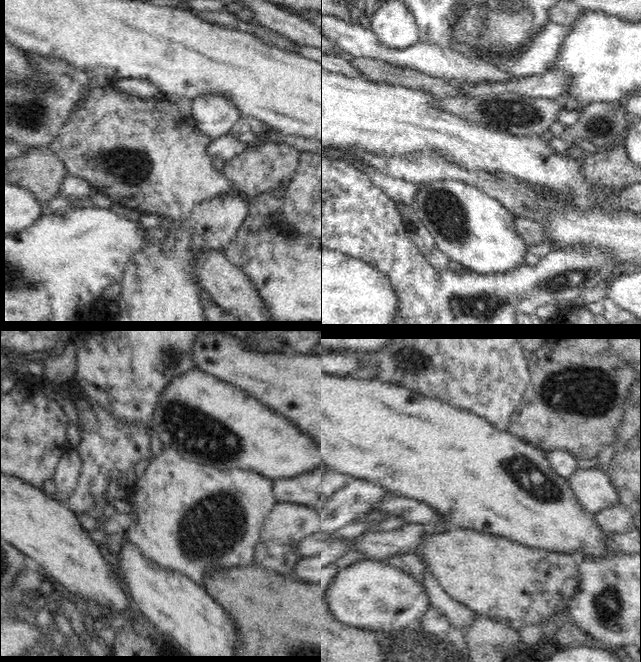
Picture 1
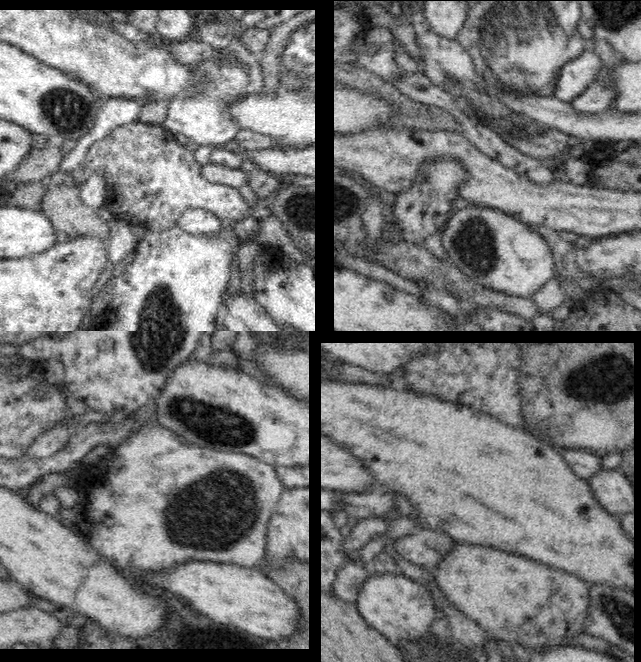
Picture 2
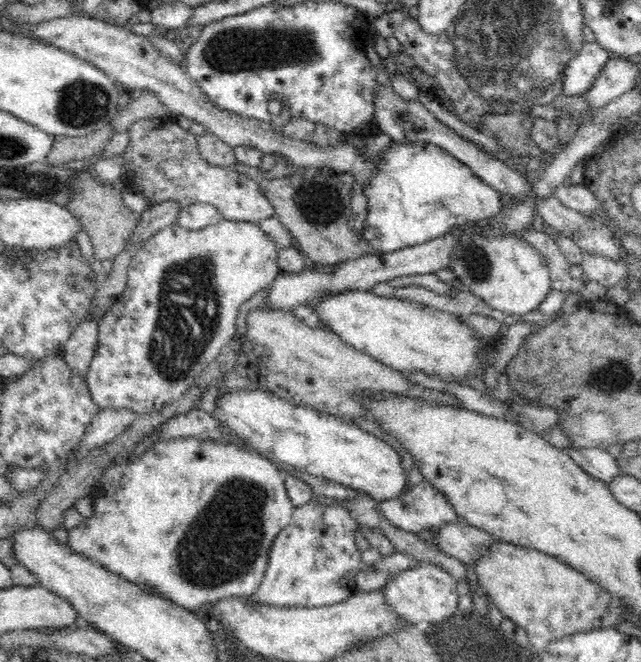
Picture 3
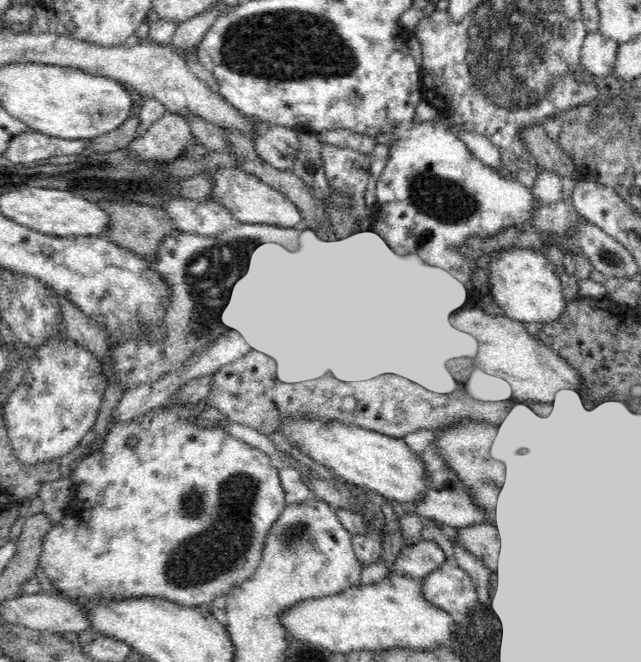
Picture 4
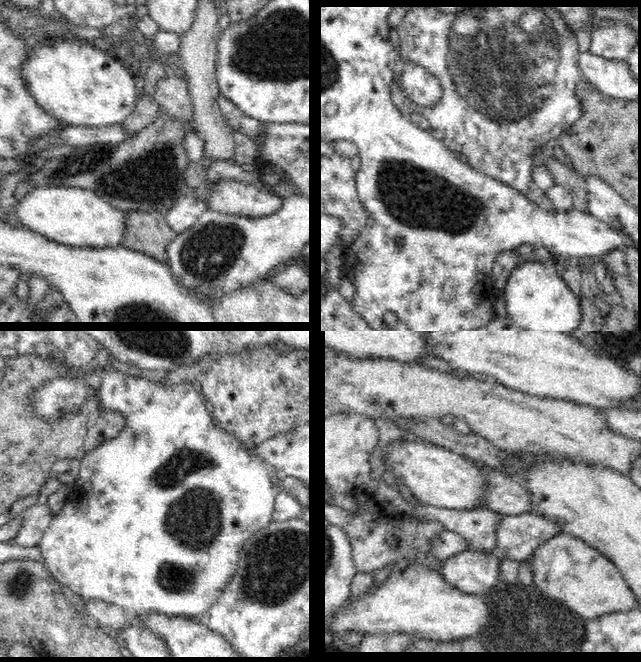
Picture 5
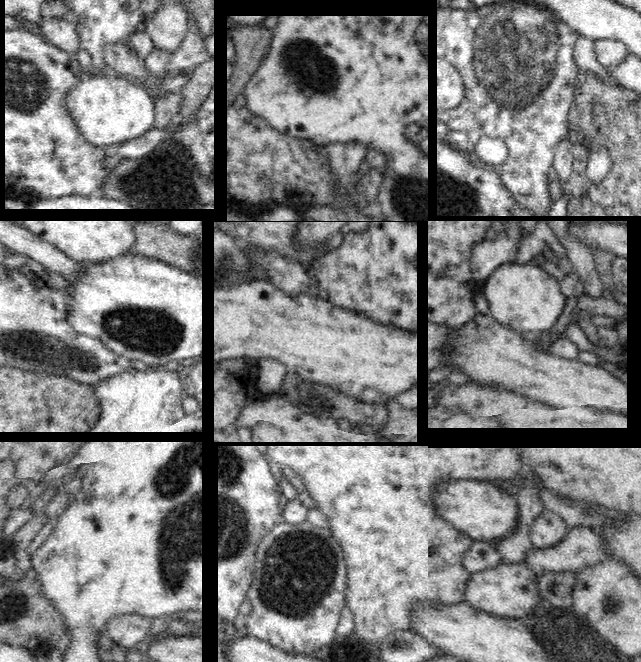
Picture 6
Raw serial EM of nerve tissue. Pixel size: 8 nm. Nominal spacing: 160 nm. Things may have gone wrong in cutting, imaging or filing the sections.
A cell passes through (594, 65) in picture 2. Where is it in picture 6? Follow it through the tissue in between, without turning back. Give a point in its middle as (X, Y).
(634, 74)

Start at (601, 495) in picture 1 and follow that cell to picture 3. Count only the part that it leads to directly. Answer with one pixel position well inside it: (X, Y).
(636, 496)

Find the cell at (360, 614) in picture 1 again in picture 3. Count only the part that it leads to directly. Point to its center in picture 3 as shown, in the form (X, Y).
(425, 592)

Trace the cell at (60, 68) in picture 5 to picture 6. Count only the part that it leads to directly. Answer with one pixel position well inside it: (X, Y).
(111, 111)

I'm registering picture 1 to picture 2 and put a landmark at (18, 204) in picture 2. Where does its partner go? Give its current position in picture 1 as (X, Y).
(18, 181)

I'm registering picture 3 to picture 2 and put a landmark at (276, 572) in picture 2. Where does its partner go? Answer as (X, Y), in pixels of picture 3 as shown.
(282, 596)

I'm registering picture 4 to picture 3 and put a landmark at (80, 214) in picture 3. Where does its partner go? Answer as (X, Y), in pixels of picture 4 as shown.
(77, 202)

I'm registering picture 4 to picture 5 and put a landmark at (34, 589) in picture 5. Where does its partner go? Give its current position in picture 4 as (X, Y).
(22, 608)

